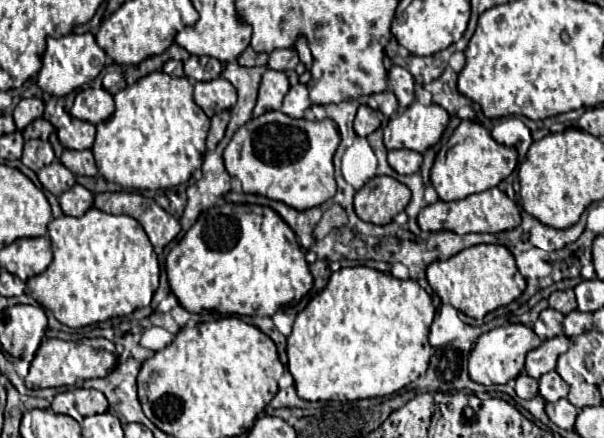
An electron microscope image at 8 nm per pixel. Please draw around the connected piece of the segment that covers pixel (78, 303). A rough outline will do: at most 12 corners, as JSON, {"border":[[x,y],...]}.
{"border":[[129,215],[49,223],[27,293],[67,327],[147,307],[159,261]]}

